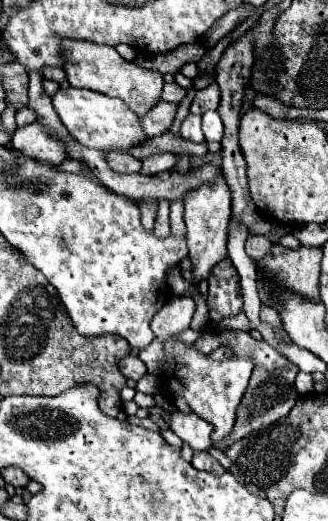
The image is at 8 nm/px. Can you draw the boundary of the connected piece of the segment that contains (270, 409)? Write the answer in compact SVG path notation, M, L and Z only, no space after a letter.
M256 365L254 373L252 373L252 379L250 379L250 385L248 385L248 389L246 389L246 393L240 401L234 429L232 429L230 437L226 437L218 445L218 449L226 451L234 441L240 441L240 439L248 437L248 433L258 431L258 429L268 427L268 425L274 425L278 419L284 419L290 413L290 409L294 407L294 403L298 401L298 397L300 397L296 393L296 387L294 387L296 373L298 373L296 365L288 365L288 367L276 369L276 371L266 371L266 369L260 369L260 365Z

